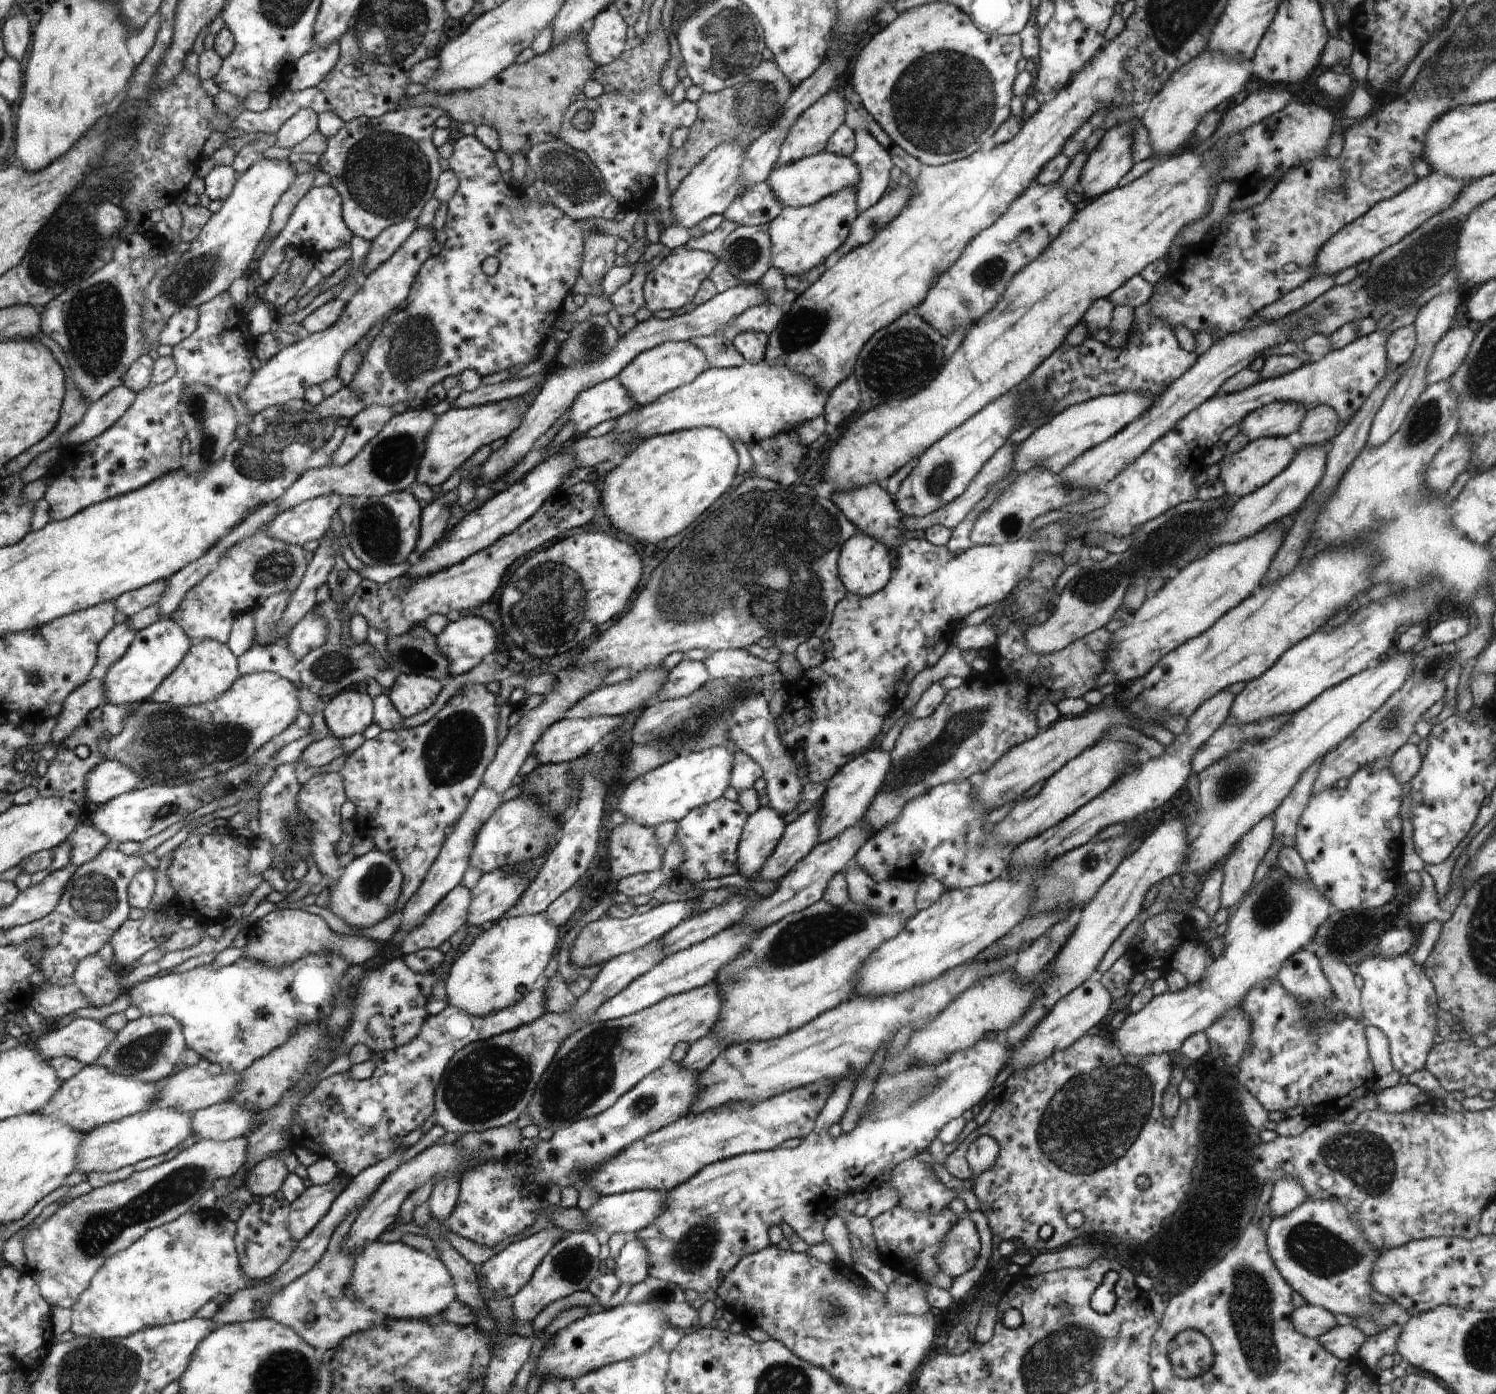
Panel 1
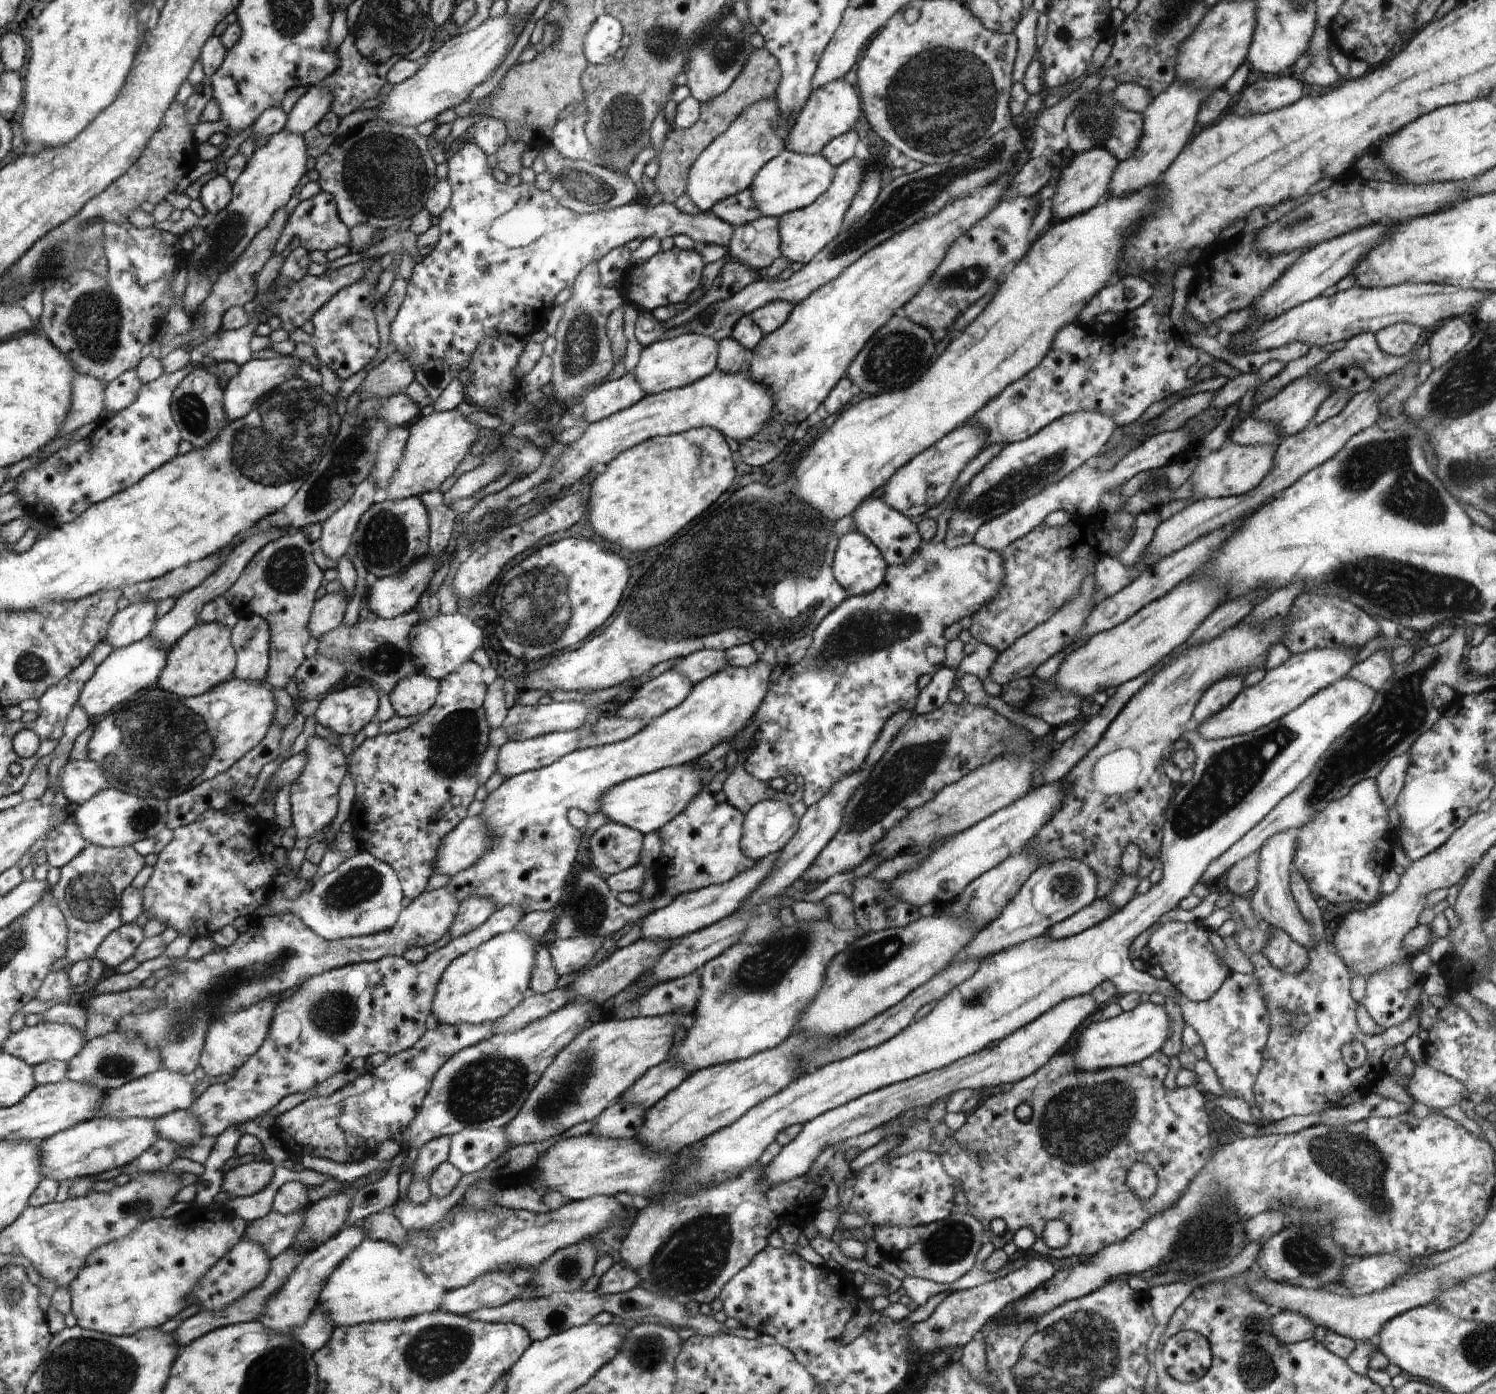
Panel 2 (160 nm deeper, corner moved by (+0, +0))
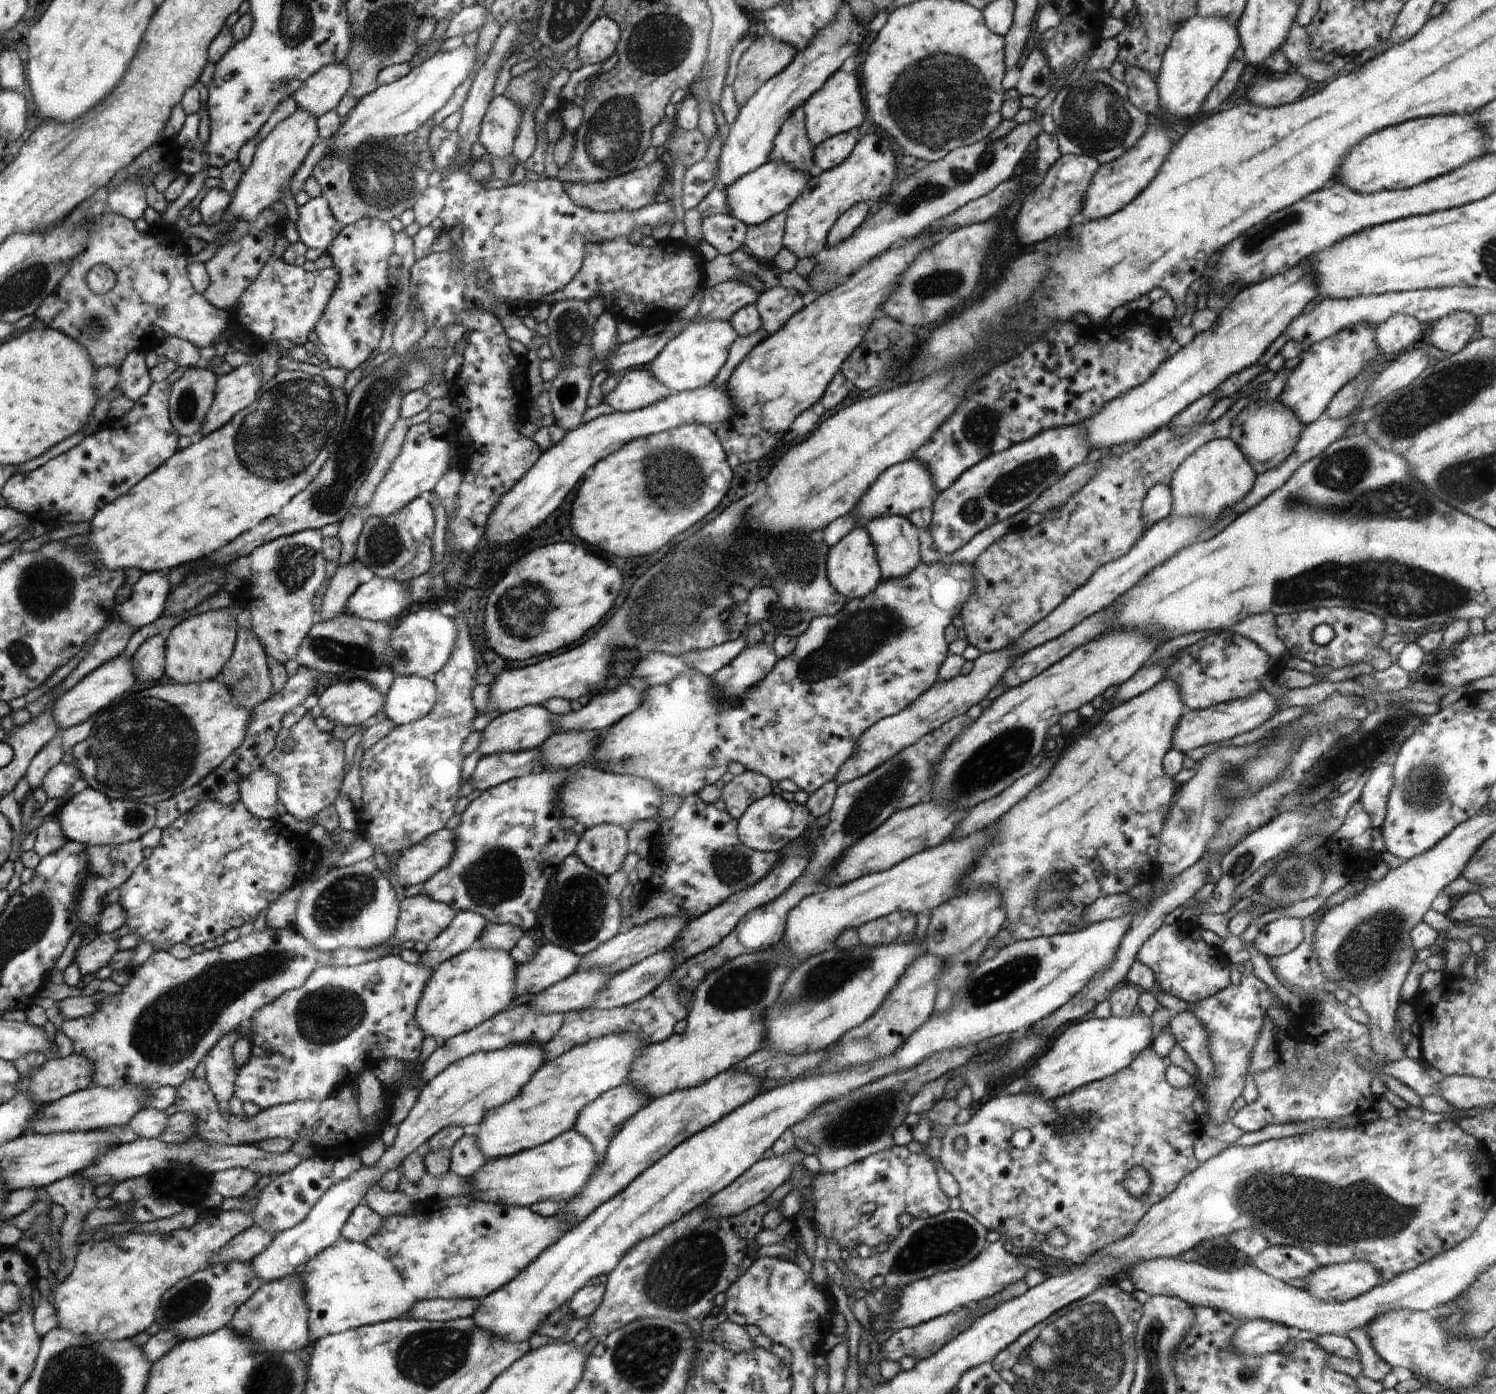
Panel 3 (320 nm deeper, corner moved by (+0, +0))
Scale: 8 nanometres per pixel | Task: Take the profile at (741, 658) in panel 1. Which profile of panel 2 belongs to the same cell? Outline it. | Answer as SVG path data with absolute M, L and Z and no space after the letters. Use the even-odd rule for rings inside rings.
M702 649L675 660L670 670L686 676L693 686L726 665L723 651Z

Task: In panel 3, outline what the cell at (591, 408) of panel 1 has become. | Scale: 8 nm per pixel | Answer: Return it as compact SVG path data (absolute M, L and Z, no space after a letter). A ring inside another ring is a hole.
M634 367L621 374L616 389L602 402L618 412L627 413L652 406L672 394L674 392L669 385L658 380L649 368Z

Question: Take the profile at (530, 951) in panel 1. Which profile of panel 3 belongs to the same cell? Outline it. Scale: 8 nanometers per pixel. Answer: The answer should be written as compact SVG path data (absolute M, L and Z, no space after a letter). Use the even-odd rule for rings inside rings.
M480 947L461 952L433 970L416 1010L416 1022L425 1036L433 1036L439 1042L472 1031L518 998L516 972L518 966L510 952Z

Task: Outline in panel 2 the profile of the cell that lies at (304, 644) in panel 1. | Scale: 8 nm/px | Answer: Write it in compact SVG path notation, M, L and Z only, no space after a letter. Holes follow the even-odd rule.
M326 593L324 597L316 600L308 620L310 638L318 642L320 636L326 636L328 632L336 630L344 618L346 606L348 602L343 594Z

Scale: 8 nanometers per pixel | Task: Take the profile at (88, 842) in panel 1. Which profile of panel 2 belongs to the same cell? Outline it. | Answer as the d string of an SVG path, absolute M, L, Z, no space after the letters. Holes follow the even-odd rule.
M62 822L62 824L54 826L46 834L45 840L45 850L50 868L62 869L89 845L88 840L80 834L80 826L72 824L72 822Z

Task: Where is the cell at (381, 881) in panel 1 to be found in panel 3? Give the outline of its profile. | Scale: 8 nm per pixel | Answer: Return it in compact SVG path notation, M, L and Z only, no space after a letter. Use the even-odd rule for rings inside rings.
M369 858L336 867L302 886L294 927L322 953L331 953L339 948L368 950L386 945L398 919L396 892Z

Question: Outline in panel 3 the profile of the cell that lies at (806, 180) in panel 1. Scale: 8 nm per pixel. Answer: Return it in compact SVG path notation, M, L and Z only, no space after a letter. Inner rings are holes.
M786 162L764 163L756 171L736 180L732 186L725 188L729 214L741 220L744 224L759 225L773 218L778 213L784 213L808 188L811 176L801 170L794 169Z

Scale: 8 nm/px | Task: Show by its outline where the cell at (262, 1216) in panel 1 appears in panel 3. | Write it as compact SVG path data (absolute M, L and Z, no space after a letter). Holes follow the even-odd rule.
M249 1263L214 1264L170 1287L156 1314L161 1331L173 1331L180 1340L192 1340L230 1326L233 1316L264 1282Z

